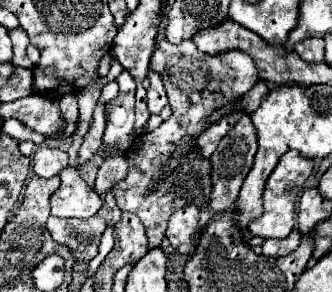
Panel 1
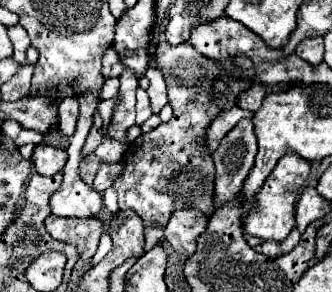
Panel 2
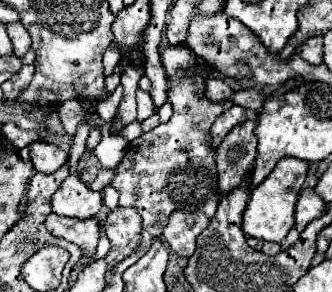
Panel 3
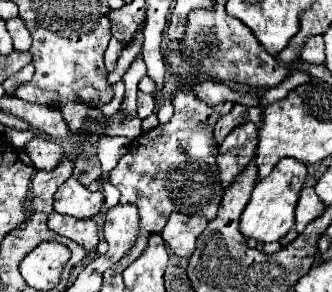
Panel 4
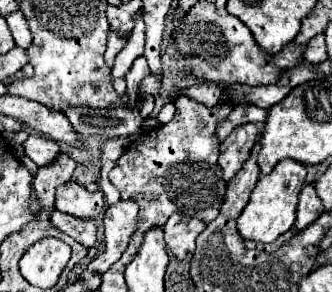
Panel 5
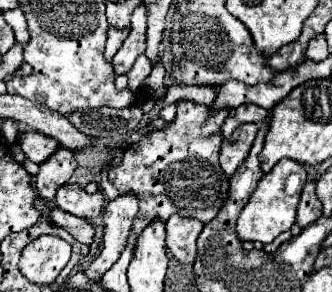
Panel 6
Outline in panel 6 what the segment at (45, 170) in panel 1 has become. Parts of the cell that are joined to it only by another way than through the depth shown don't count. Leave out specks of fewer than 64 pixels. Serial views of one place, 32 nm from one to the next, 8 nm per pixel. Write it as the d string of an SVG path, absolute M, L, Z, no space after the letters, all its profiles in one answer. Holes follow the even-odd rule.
M24 132L24 138L20 140L20 148L26 154L26 158L30 158L36 164L44 164L44 160L48 160L52 152L56 152L56 146L56 140L38 132Z

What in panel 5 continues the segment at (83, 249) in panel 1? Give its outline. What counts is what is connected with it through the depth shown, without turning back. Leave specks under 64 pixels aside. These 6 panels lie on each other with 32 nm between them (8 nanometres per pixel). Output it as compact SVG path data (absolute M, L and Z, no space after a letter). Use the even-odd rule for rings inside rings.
M54 210L50 214L50 224L54 228L58 228L60 232L68 234L70 238L74 238L76 242L80 242L86 248L92 248L96 244L96 224L94 220L80 220L68 214L62 214L58 210Z

